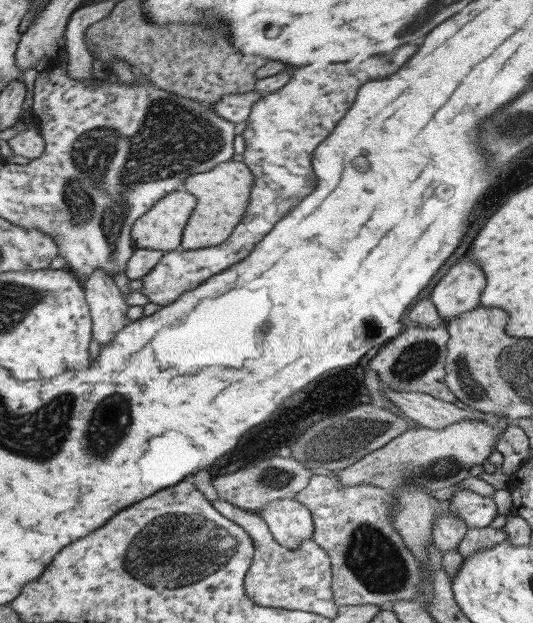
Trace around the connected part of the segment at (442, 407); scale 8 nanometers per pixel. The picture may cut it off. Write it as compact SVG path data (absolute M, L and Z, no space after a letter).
M387 387L380 390L385 397L392 399L392 403L410 420L428 429L444 429L448 424L458 423L463 419L472 421L494 421L492 415L483 417L483 412L460 409L452 403L434 399L427 393L419 391L392 391Z

